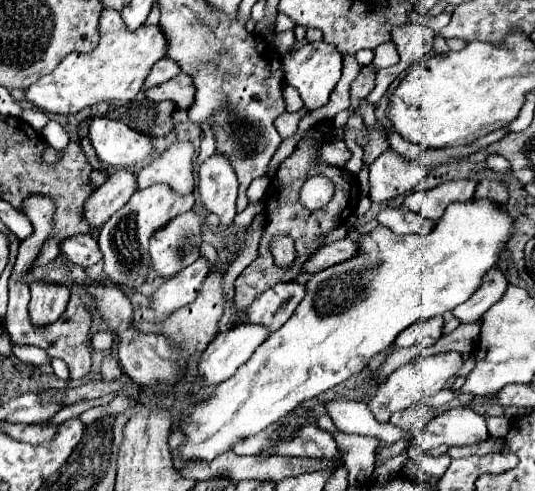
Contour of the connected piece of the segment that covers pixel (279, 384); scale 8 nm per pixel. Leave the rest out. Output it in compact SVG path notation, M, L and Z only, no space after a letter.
M473 199L469 203L451 203L429 235L397 237L389 229L377 227L371 235L359 237L357 257L315 273L307 283L305 299L281 329L269 335L263 325L237 325L219 333L209 343L197 365L197 381L199 385L219 385L207 399L199 401L187 417L181 417L177 429L185 439L177 449L179 457L183 461L213 461L217 455L231 451L239 441L265 431L269 425L289 415L299 403L309 401L359 373L373 355L387 349L395 337L415 321L453 311L477 291L481 277L499 261L499 253L511 233L513 219L505 209L489 203L489 199Z

